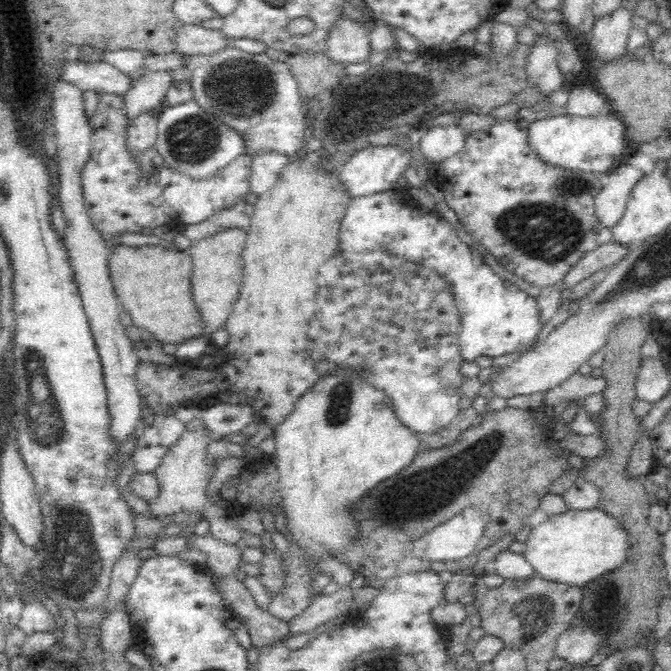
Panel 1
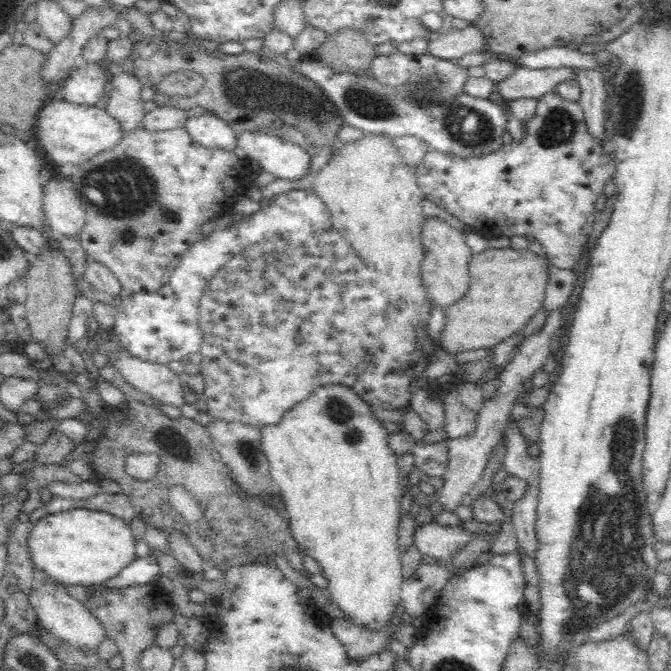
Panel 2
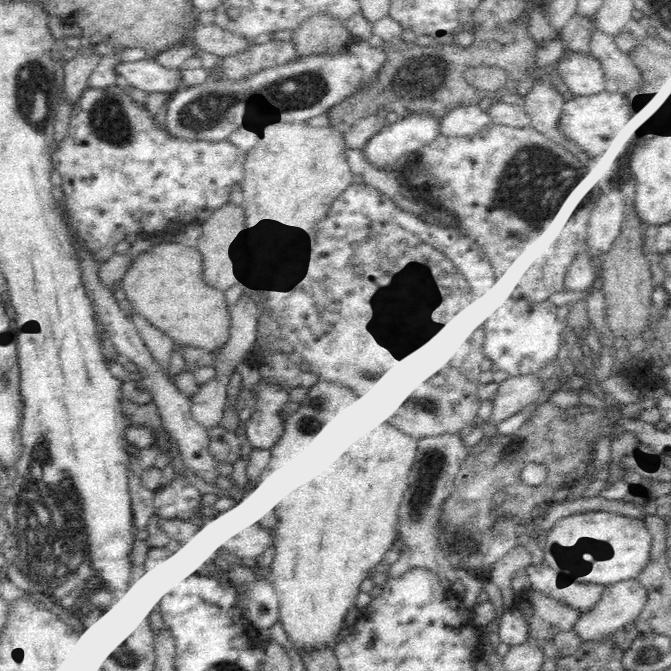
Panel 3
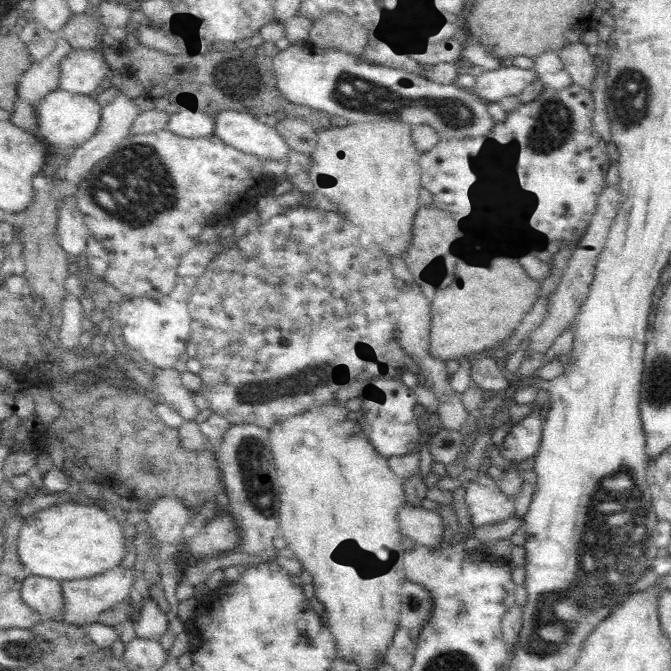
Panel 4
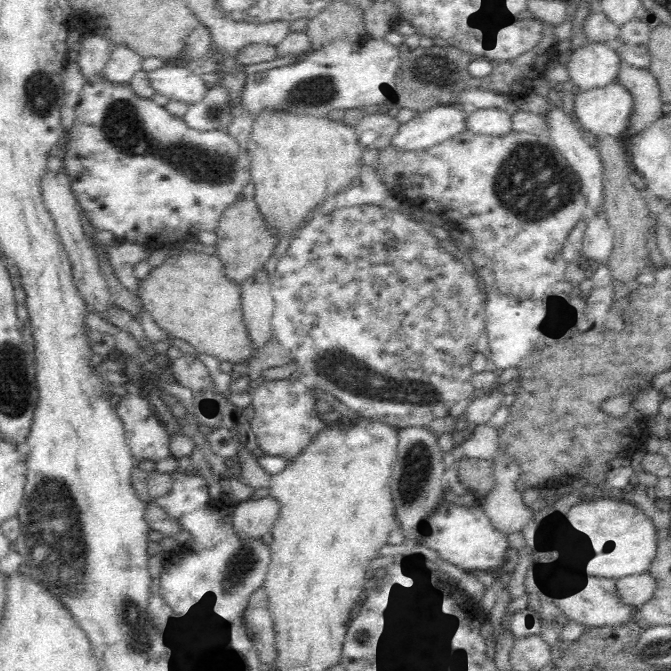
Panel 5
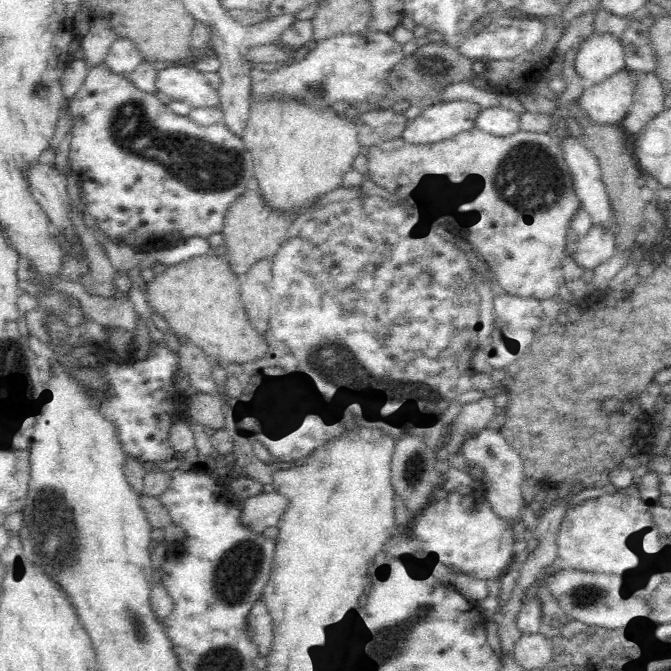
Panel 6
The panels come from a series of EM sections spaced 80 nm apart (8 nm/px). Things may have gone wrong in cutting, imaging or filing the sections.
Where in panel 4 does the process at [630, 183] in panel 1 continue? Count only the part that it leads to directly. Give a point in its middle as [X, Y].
[73, 234]

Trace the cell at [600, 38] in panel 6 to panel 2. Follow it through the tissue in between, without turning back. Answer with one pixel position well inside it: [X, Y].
[84, 85]

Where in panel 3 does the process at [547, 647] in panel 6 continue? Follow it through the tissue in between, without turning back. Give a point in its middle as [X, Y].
[525, 659]

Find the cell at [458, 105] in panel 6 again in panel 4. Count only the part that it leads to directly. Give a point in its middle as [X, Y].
[240, 130]

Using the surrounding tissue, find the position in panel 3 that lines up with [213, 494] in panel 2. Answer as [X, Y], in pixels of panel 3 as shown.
[465, 503]

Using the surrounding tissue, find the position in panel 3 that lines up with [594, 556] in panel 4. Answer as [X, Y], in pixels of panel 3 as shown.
[66, 546]

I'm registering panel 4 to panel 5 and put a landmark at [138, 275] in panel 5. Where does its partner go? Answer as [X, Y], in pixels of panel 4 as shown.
[532, 275]

